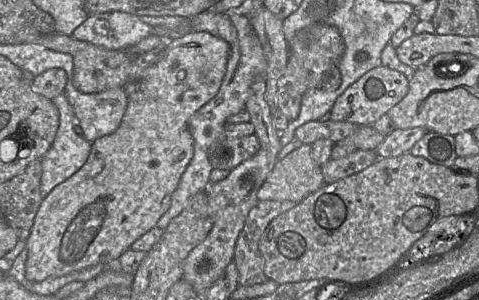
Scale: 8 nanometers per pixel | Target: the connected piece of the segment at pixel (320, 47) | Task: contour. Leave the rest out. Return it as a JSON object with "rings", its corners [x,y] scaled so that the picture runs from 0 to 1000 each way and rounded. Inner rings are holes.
{"rings":[[[660,77],[622,103],[601,143],[601,207],[580,270],[576,360],[603,403],[616,400],[628,357],[633,313],[651,293],[697,303],[712,280],[706,217],[720,170],[718,137],[704,93],[681,77]]]}

